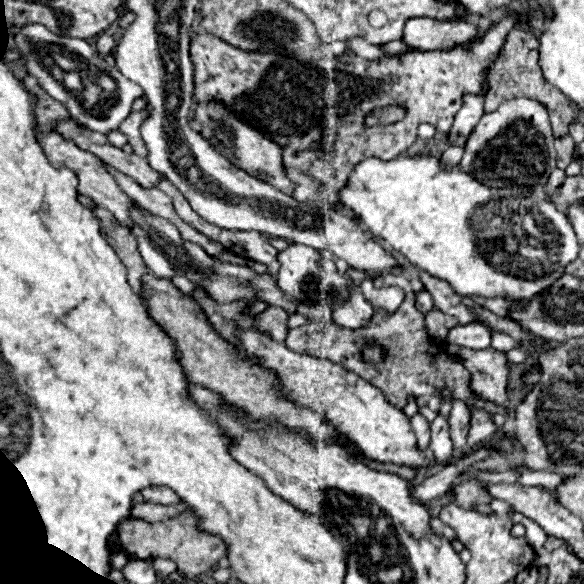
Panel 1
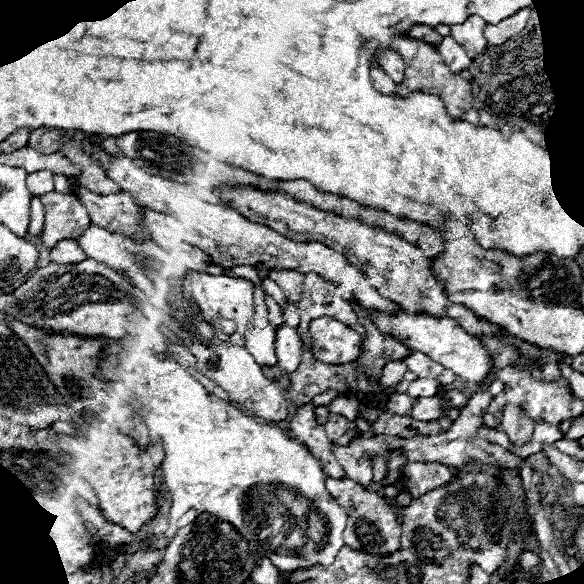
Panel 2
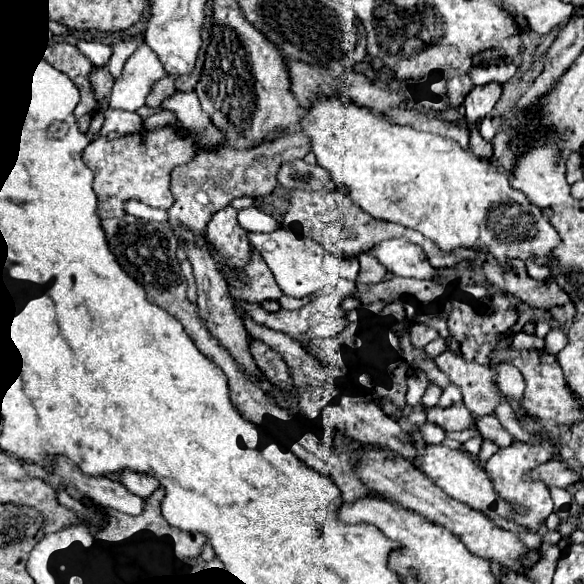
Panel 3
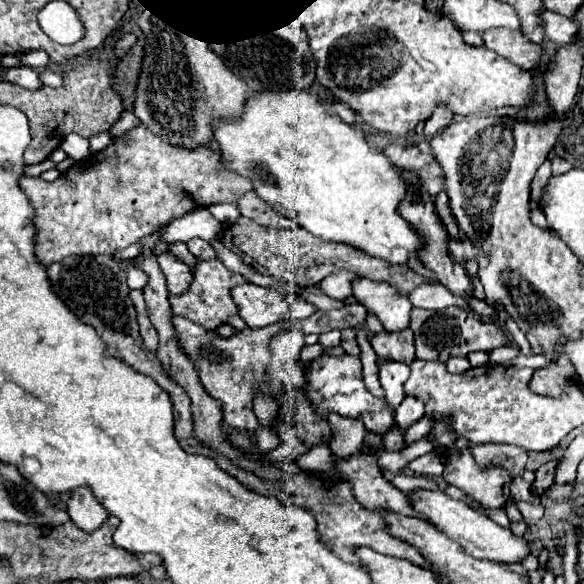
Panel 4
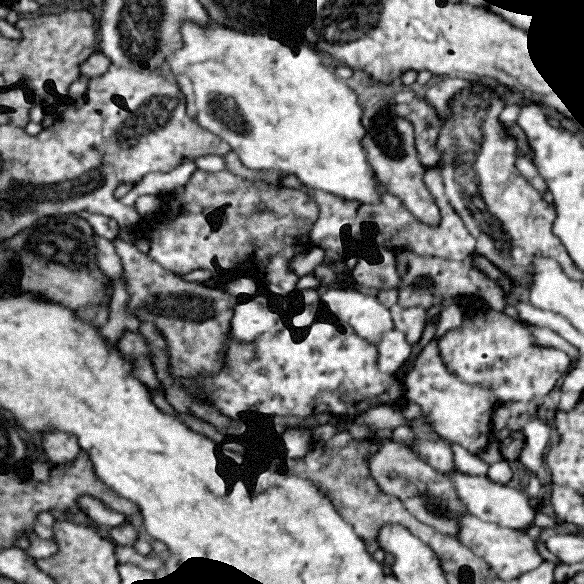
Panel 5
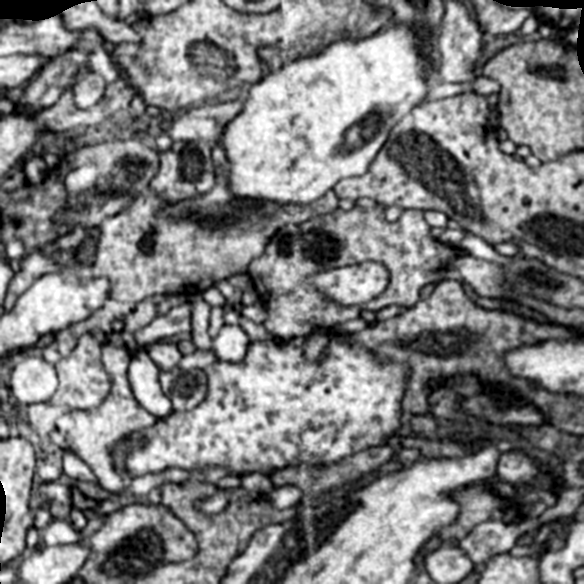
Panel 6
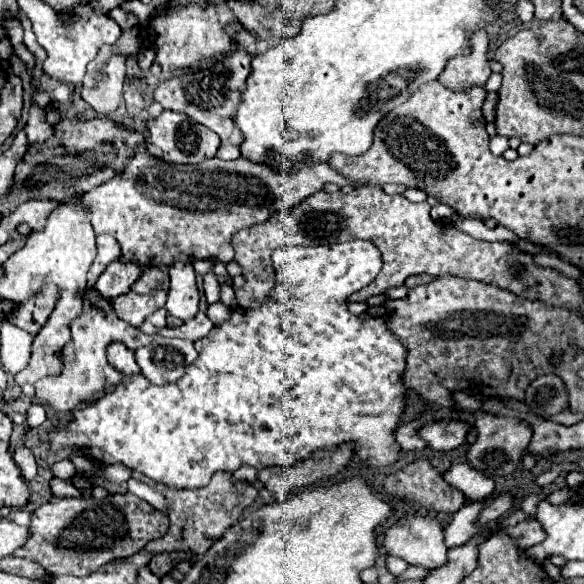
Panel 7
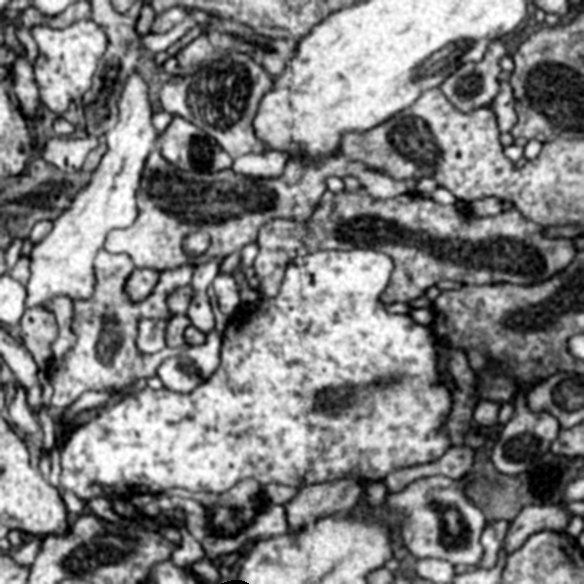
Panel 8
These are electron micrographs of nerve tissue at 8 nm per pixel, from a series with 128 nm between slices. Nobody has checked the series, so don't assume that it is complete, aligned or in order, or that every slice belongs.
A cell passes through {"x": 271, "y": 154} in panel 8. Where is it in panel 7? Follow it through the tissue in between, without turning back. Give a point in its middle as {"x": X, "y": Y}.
{"x": 225, "y": 152}

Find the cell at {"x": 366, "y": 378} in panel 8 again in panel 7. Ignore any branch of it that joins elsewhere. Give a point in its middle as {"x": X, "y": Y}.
{"x": 299, "y": 374}

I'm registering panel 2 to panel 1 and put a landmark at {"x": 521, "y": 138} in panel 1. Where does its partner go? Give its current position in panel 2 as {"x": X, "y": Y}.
{"x": 203, "y": 570}

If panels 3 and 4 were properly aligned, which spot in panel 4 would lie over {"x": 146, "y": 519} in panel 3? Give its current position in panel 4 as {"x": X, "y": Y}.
{"x": 107, "y": 553}

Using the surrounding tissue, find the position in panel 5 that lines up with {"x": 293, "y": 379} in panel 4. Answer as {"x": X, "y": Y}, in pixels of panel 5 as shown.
{"x": 274, "y": 332}

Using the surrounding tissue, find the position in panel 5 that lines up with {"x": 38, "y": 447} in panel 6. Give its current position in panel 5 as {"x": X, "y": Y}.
{"x": 535, "y": 399}

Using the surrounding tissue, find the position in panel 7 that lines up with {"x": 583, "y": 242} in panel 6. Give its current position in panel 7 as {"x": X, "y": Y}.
{"x": 572, "y": 236}

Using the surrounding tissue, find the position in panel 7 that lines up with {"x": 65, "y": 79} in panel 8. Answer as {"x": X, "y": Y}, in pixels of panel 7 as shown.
{"x": 57, "y": 61}

